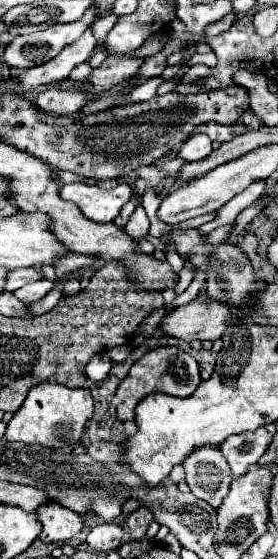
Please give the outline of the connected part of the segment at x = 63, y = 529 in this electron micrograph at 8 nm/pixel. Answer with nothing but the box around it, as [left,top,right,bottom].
[37,503,83,543]

